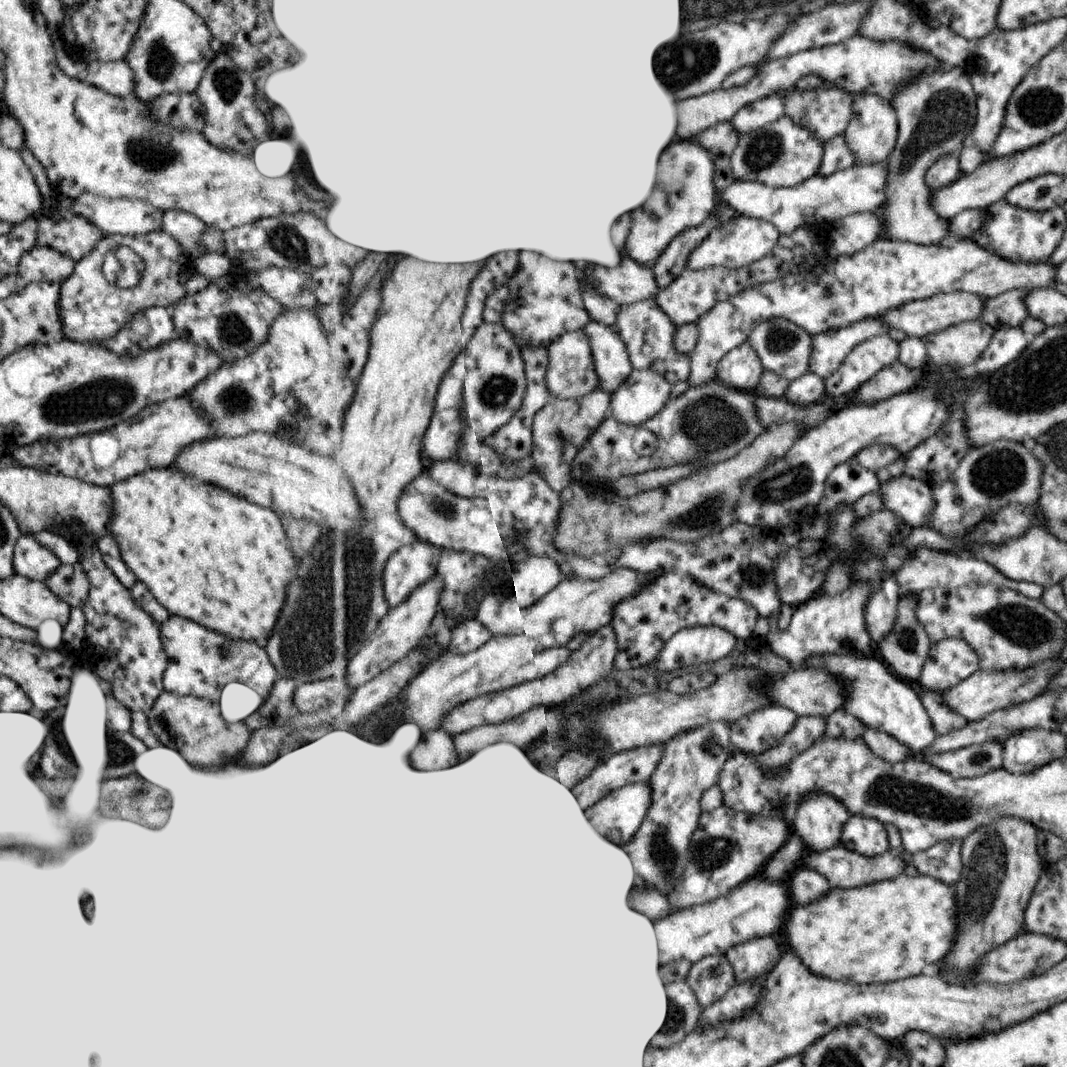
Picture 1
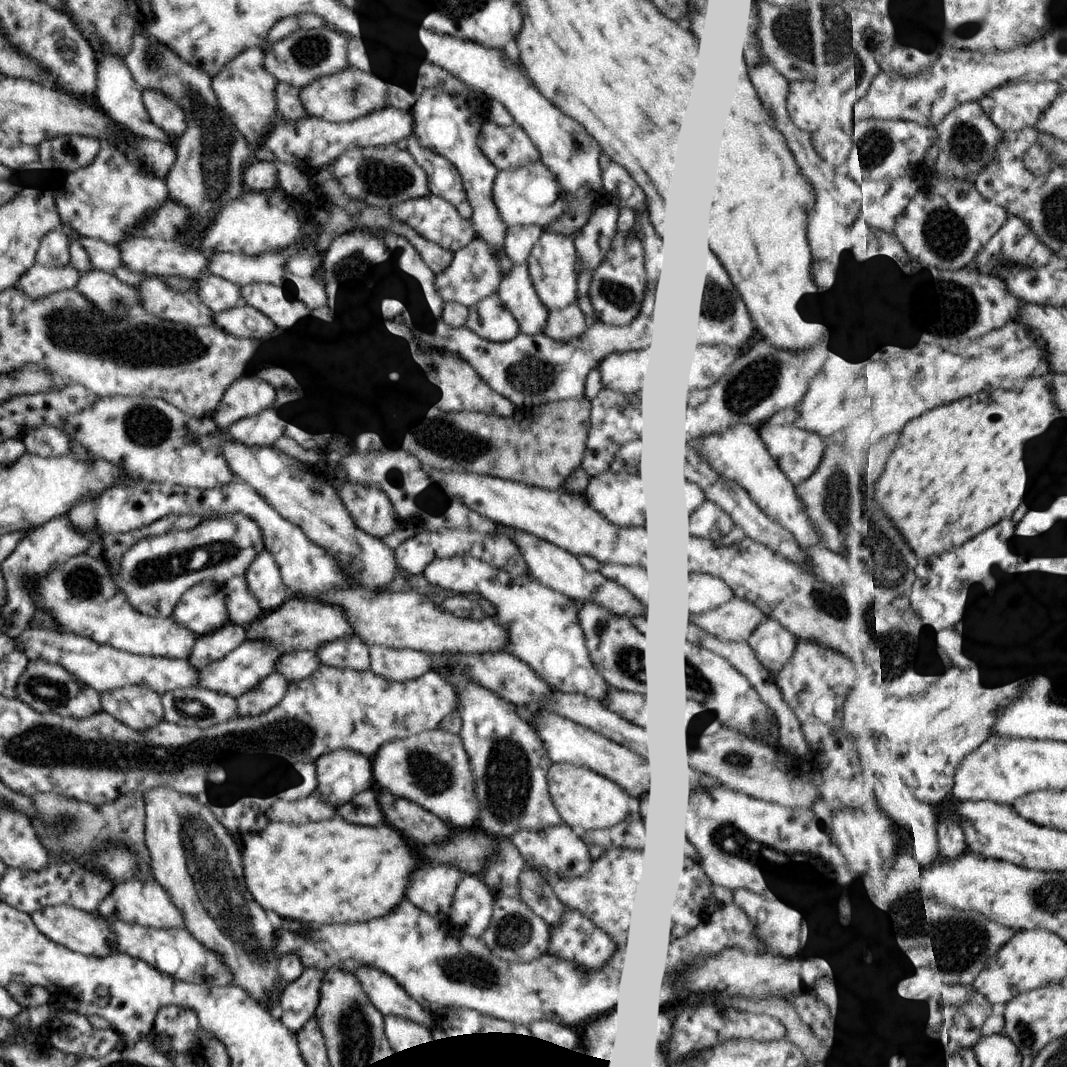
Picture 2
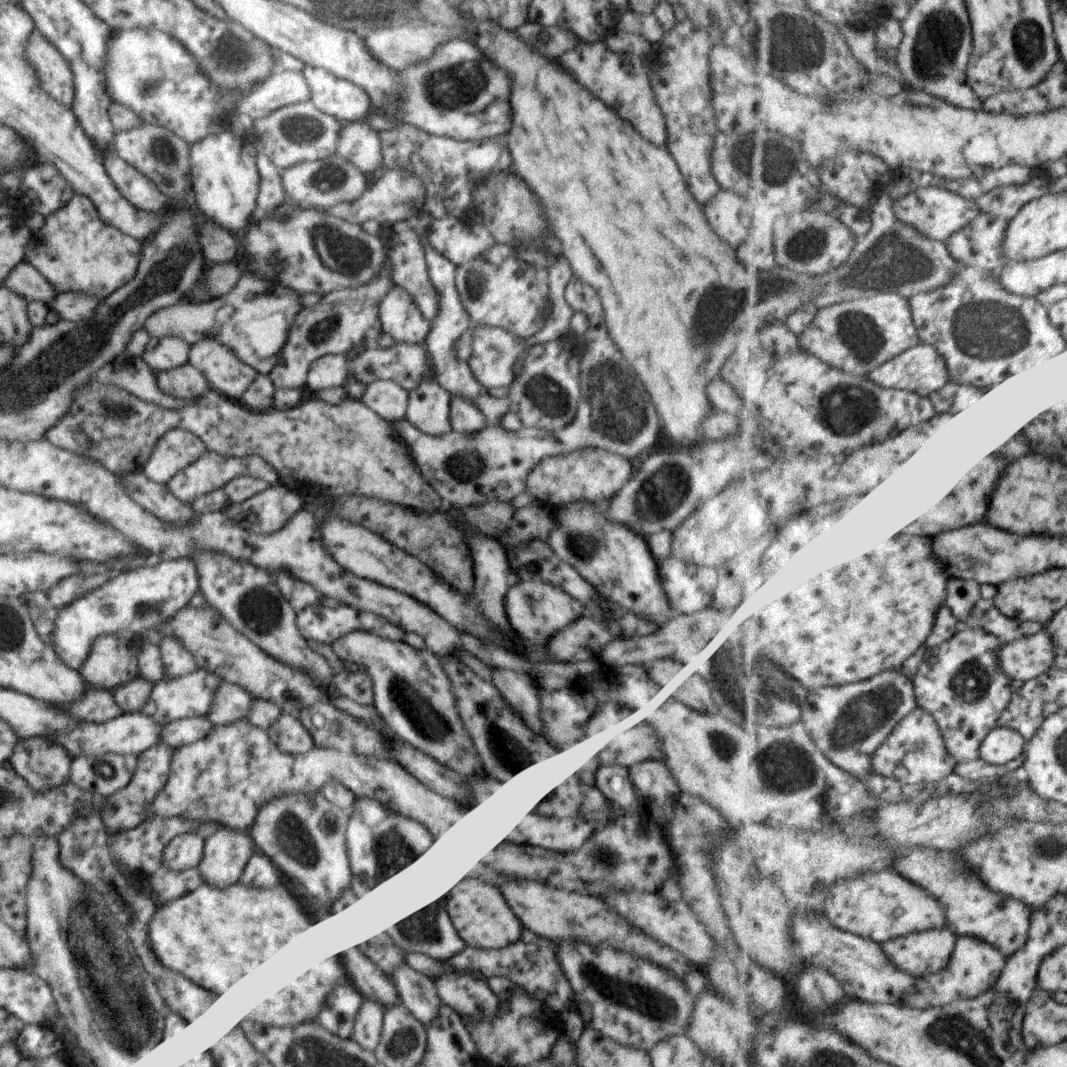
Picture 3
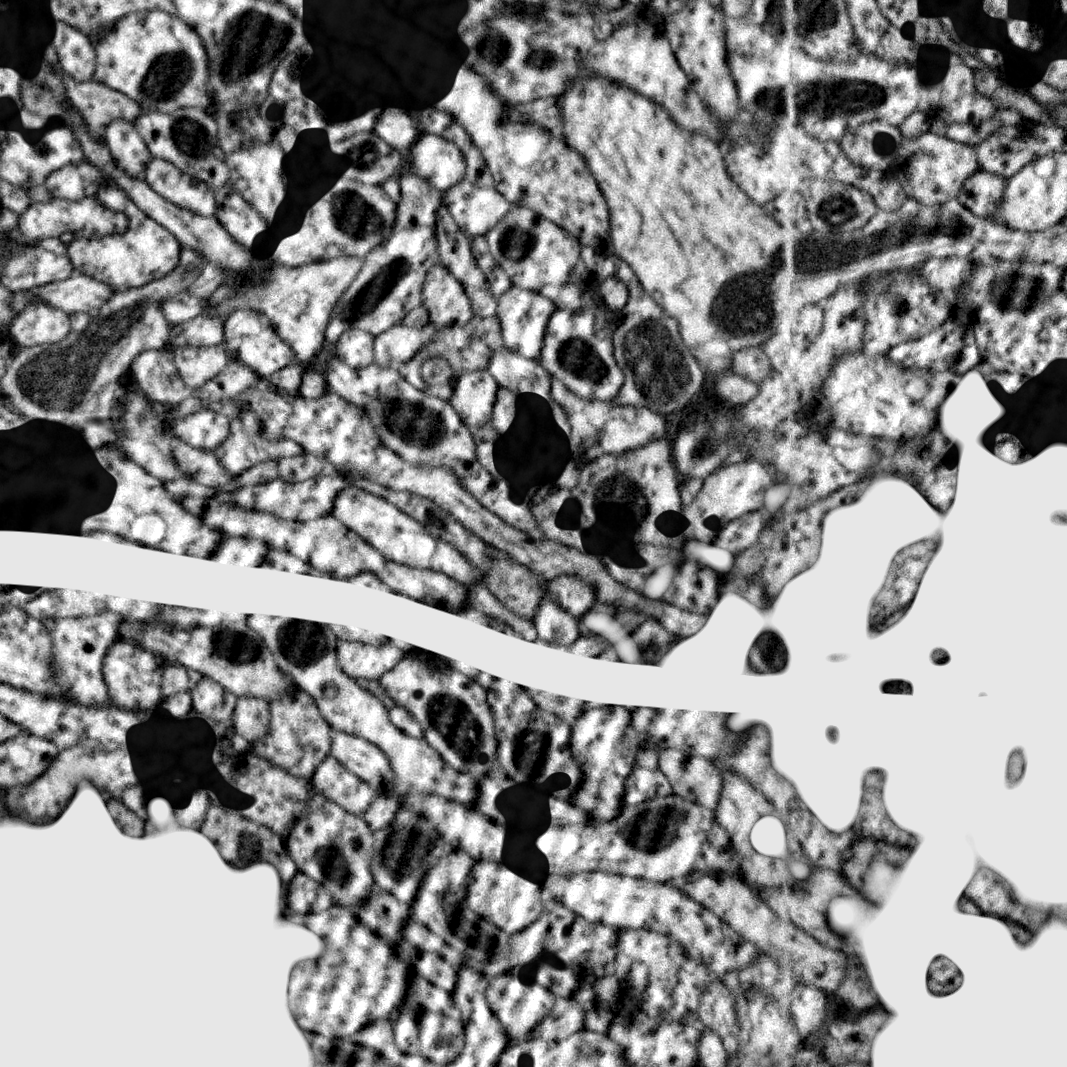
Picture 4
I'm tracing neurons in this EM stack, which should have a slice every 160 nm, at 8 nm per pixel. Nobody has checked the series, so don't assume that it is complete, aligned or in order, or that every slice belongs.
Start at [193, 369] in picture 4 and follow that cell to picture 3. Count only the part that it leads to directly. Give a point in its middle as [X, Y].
[180, 382]

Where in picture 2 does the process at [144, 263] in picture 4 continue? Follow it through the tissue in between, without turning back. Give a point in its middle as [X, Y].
[102, 203]

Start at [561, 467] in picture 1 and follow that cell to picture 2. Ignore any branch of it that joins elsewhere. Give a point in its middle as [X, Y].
[564, 325]

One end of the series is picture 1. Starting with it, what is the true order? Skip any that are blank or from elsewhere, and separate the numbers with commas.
1, 2, 3, 4

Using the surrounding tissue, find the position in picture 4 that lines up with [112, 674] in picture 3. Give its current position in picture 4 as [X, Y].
[155, 698]

